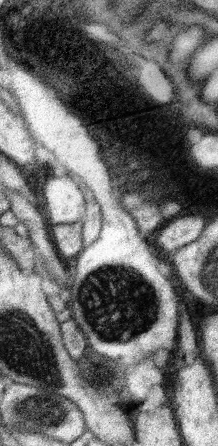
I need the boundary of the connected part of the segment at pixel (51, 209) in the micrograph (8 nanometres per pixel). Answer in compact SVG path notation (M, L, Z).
M50 173L42 187L42 195L48 223L70 225L82 221L86 213L84 193L80 191L80 185L72 181L66 173L64 175Z

